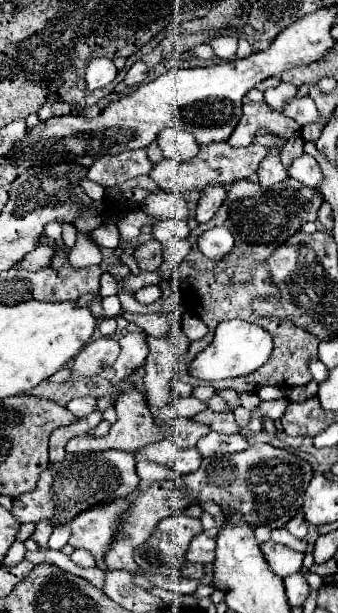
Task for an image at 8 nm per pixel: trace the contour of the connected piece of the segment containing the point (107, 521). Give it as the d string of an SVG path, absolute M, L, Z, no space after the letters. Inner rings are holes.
M126 497L124 501L112 501L110 505L102 505L102 509L90 509L86 513L80 513L70 523L72 533L68 543L74 549L88 549L100 569L106 569L104 553L114 539L114 533L120 525L120 515L126 511L128 501L130 497Z

